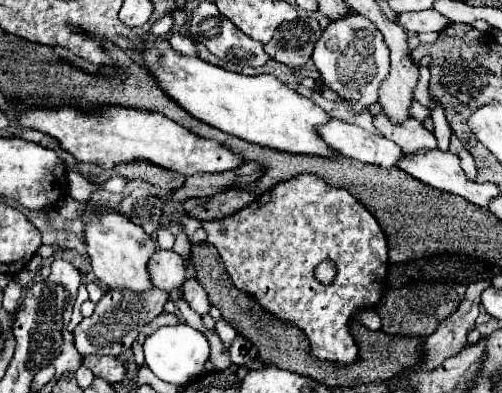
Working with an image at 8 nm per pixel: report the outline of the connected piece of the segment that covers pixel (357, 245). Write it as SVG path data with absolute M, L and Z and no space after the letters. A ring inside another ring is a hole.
M300 174L300 178L280 182L272 192L260 196L232 218L202 222L202 228L208 234L208 242L220 252L234 286L250 292L260 302L260 306L272 310L272 314L278 314L278 318L298 324L298 328L302 328L310 338L314 358L340 364L354 362L358 348L352 334L348 332L348 324L356 310L370 308L370 302L374 308L380 300L380 284L384 284L386 276L388 244L376 218L360 202L356 202L348 190L332 188L314 174ZM326 258L334 260L338 266L332 286L322 286L314 278L314 266Z

